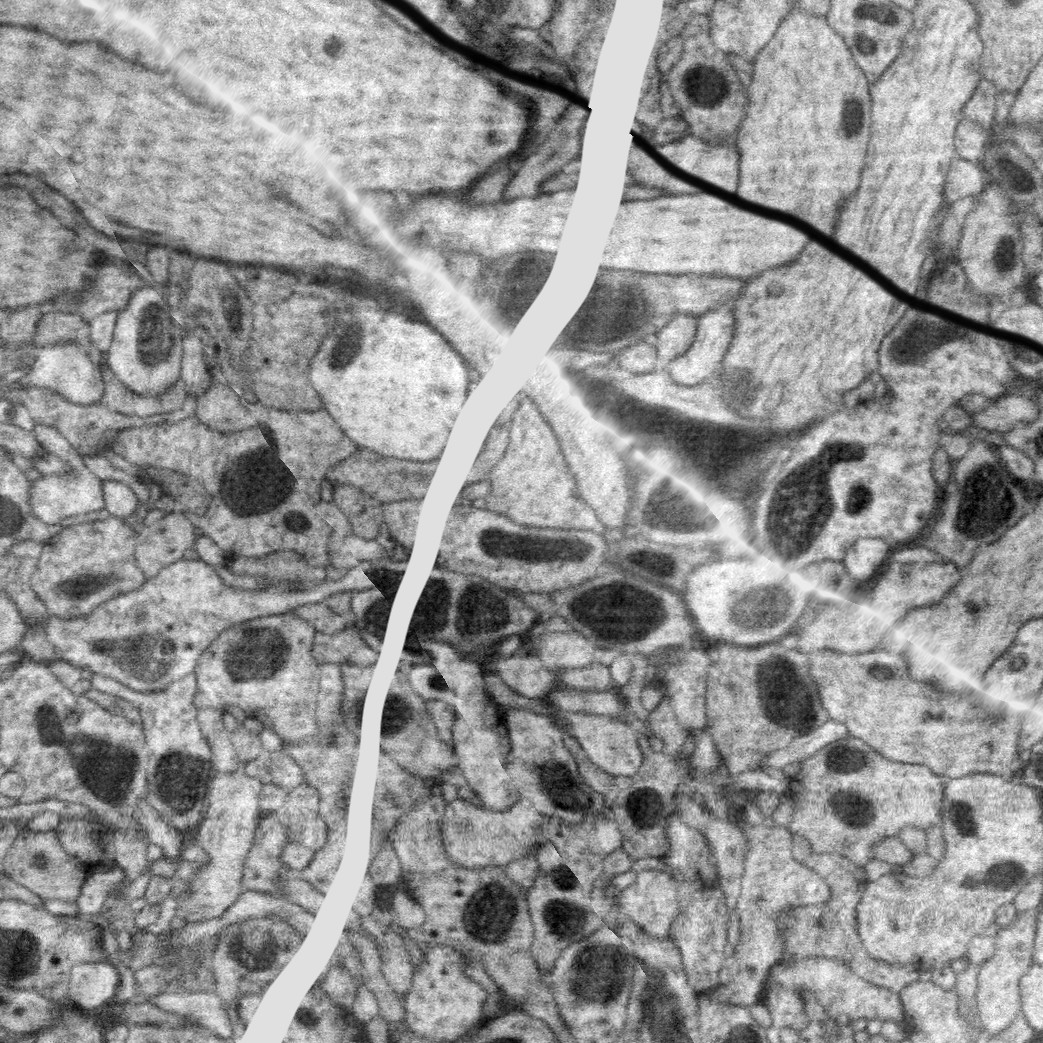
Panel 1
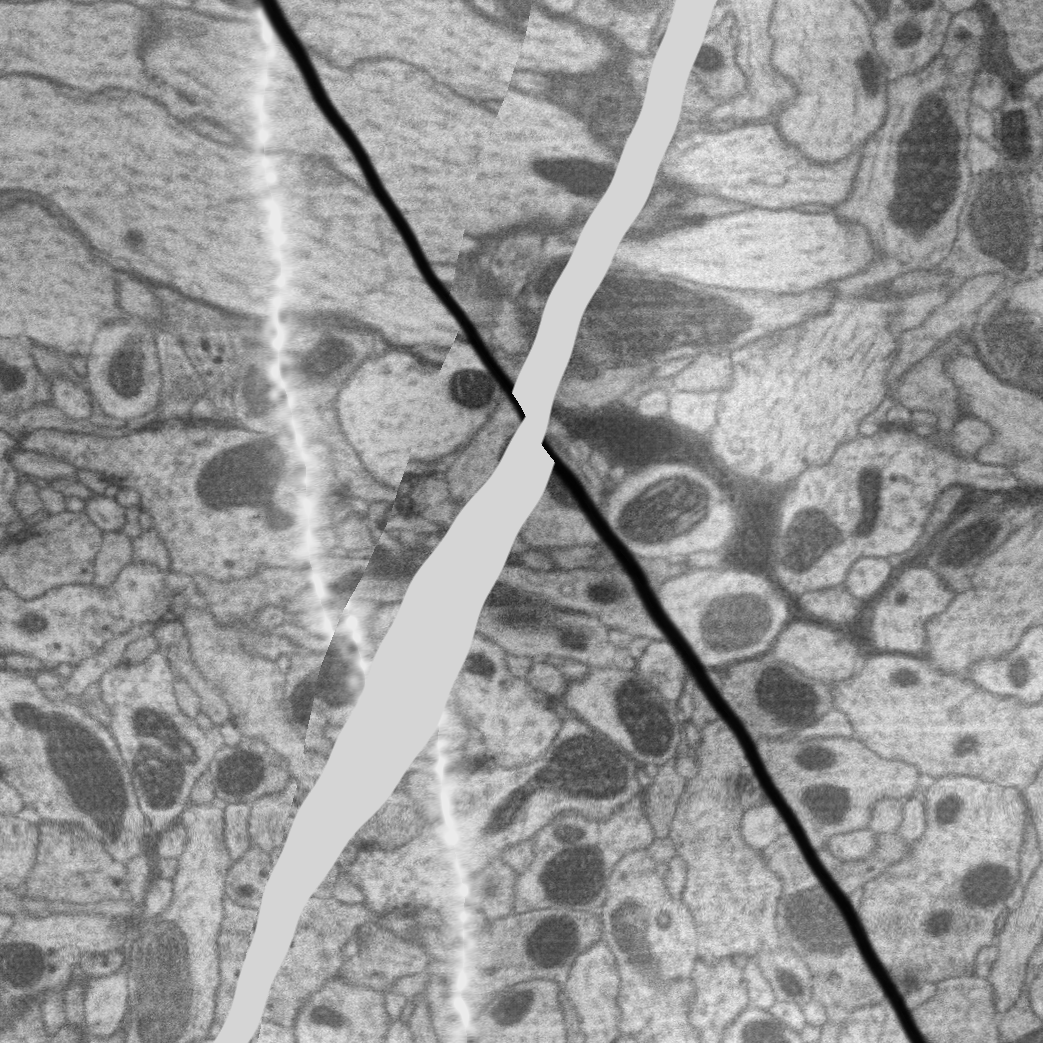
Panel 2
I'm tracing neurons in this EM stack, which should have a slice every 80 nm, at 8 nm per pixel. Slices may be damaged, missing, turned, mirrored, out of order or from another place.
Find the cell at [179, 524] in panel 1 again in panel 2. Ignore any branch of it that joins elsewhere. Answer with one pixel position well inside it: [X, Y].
[117, 550]

